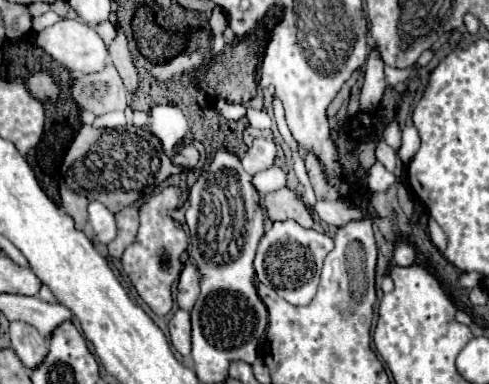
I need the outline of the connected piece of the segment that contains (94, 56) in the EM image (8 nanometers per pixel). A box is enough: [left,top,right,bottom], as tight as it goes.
[35,19,107,73]

